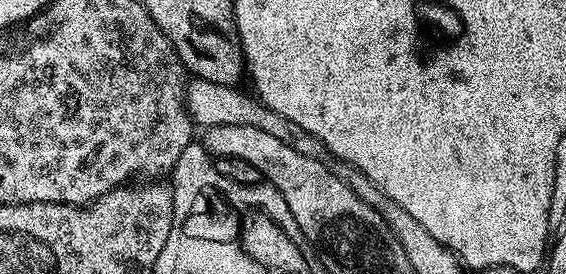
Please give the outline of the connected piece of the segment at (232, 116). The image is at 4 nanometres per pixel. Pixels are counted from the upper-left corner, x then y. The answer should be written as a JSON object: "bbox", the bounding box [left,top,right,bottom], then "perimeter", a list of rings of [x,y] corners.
{"bbox":[187,79,324,158],"perimeter":[[[192,79],[187,86],[187,112],[191,115],[192,121],[198,127],[200,124],[200,129],[203,130],[217,126],[257,126],[257,130],[265,130],[265,134],[273,134],[273,138],[281,138],[281,142],[285,142],[285,146],[293,146],[293,150],[297,150],[297,154],[316,158],[324,155],[323,143],[313,134],[309,134],[309,130],[301,130],[301,126],[297,126],[297,122],[289,122],[289,118],[284,118],[281,114],[264,108],[250,95],[248,95],[249,97],[242,96],[238,92],[239,90],[238,87],[230,84]]]}

